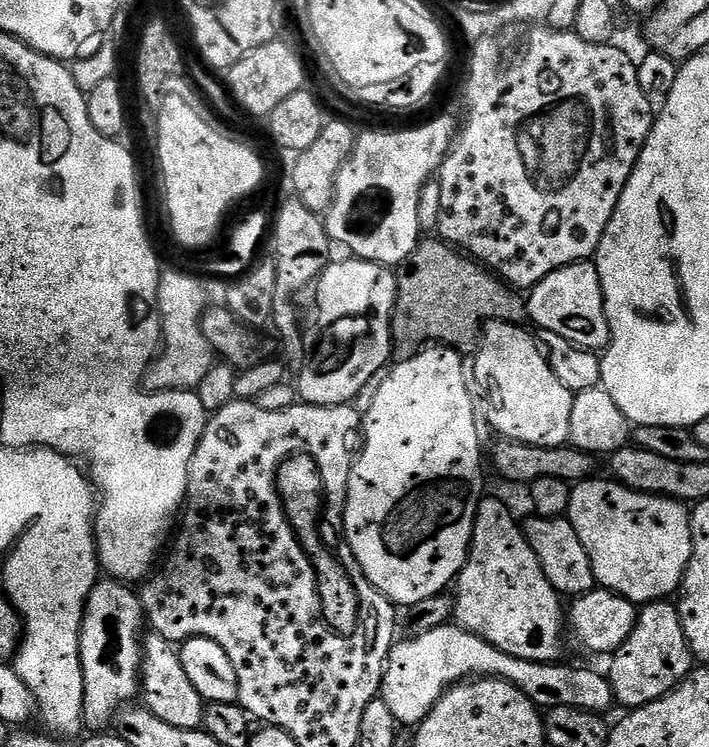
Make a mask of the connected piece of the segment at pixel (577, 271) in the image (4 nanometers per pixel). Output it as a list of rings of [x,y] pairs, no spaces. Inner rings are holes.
[[[581,262],[551,272],[531,289],[526,300],[526,312],[537,329],[553,332],[580,348],[603,350],[608,346],[610,330],[604,309],[604,295],[595,263]]]

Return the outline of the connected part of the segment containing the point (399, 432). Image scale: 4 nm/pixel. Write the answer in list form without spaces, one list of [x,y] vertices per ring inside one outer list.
[[[428,346],[408,360],[399,361],[395,365],[397,368],[393,367],[375,385],[376,393],[373,394],[372,401],[368,404],[368,413],[365,411],[362,416],[364,449],[361,450],[360,457],[357,458],[356,465],[353,466],[352,473],[348,476],[348,501],[344,504],[344,536],[348,539],[349,549],[347,551],[354,558],[358,558],[358,566],[362,566],[362,574],[366,574],[368,581],[396,606],[426,602],[426,598],[441,595],[447,589],[444,587],[448,583],[449,587],[459,577],[460,571],[464,569],[464,563],[468,561],[468,549],[472,546],[472,531],[476,521],[476,508],[482,499],[482,493],[480,493],[482,437],[474,426],[474,414],[478,408],[477,405],[472,405],[474,392],[470,387],[469,377],[466,375],[466,360],[465,364],[464,360],[465,357],[452,348]]]

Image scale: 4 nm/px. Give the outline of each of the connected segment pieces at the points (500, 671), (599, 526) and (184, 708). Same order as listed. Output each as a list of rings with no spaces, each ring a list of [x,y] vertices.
[[[452,622],[438,626],[421,636],[410,636],[401,641],[401,644],[400,641],[393,643],[392,650],[388,654],[388,663],[384,666],[384,683],[380,685],[380,696],[386,702],[386,706],[390,706],[394,718],[402,726],[419,726],[432,713],[432,707],[443,698],[449,688],[461,682],[471,681],[473,678],[491,678],[510,682],[518,690],[522,690],[522,694],[526,694],[526,698],[530,698],[533,704],[541,710],[577,708],[604,714],[607,713],[607,708],[613,707],[614,704],[612,684],[603,671],[595,672],[592,668],[567,668],[564,662],[539,664],[533,660],[514,658],[498,650],[498,646],[486,642],[482,637]]]
[[[612,478],[596,479],[579,481],[573,487],[566,518],[574,526],[578,542],[582,542],[590,558],[597,585],[601,589],[618,593],[637,606],[675,597],[681,591],[692,557],[692,517],[689,509],[679,500],[635,492],[624,484],[617,484]]]
[[[148,634],[143,637],[142,704],[149,712],[162,718],[162,722],[170,722],[170,726],[197,730],[203,725],[206,701],[198,694],[198,690],[194,690],[194,682],[190,682],[186,670],[182,670],[177,645],[167,636]]]

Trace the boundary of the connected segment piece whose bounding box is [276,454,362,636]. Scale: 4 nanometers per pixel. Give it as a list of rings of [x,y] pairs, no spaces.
[[[297,454],[288,457],[276,472],[276,489],[280,501],[284,504],[284,513],[302,546],[302,550],[310,558],[316,575],[320,613],[328,624],[328,629],[339,636],[354,636],[362,628],[362,609],[360,595],[348,573],[347,563],[339,560],[324,545],[320,537],[320,515],[324,512],[324,476],[320,473],[321,465],[313,456]]]

